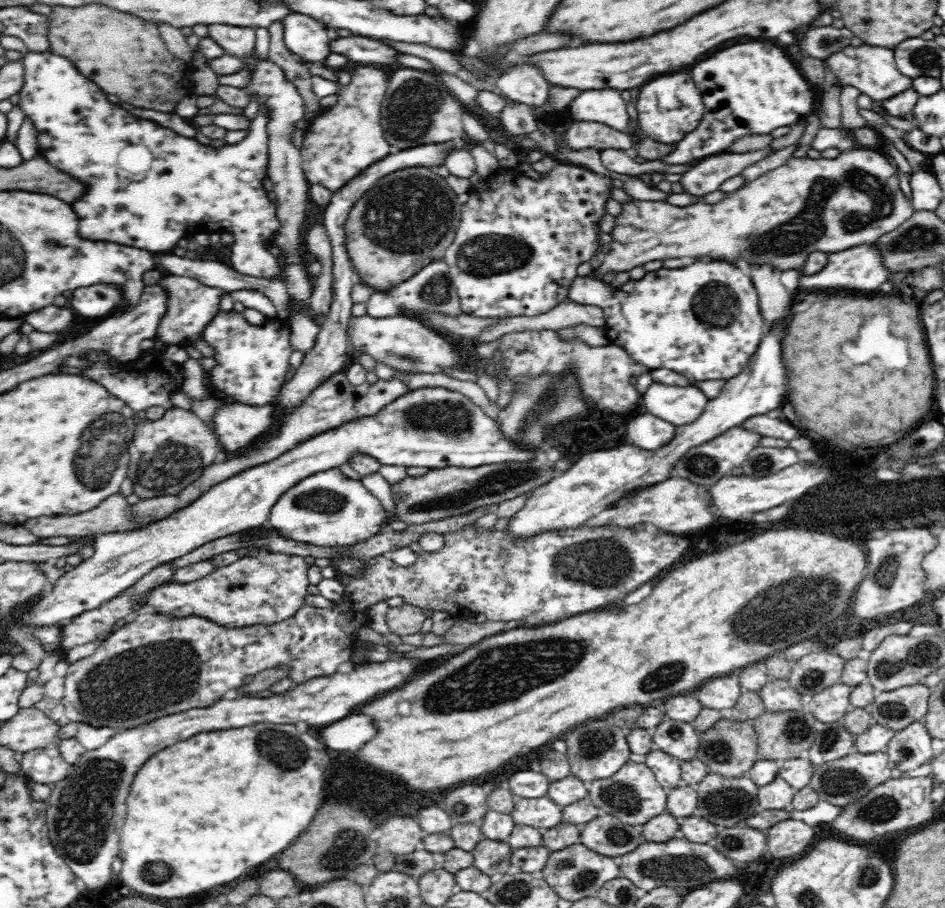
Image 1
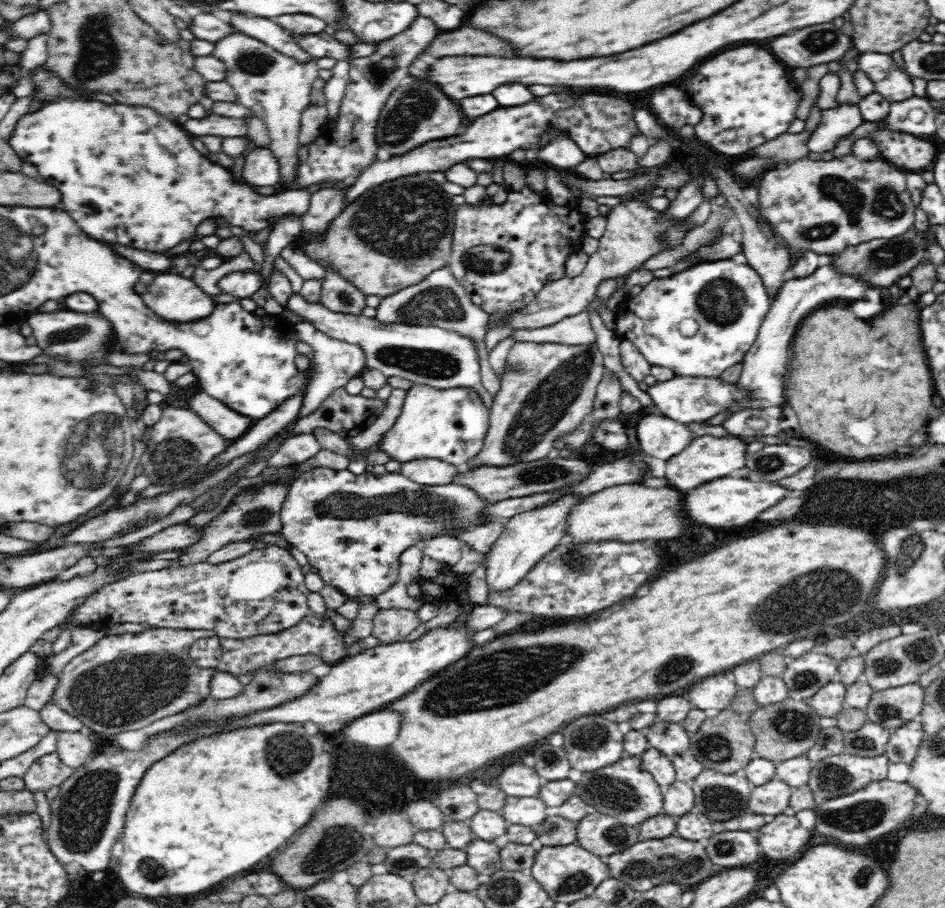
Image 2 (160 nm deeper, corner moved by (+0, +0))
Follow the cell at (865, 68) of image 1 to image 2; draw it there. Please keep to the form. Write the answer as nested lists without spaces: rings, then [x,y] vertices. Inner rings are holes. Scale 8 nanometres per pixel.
[[[876,52],[861,54],[858,67],[871,78],[875,92],[891,103],[900,102],[915,95],[914,81],[899,65],[899,61],[895,63],[888,54]]]

